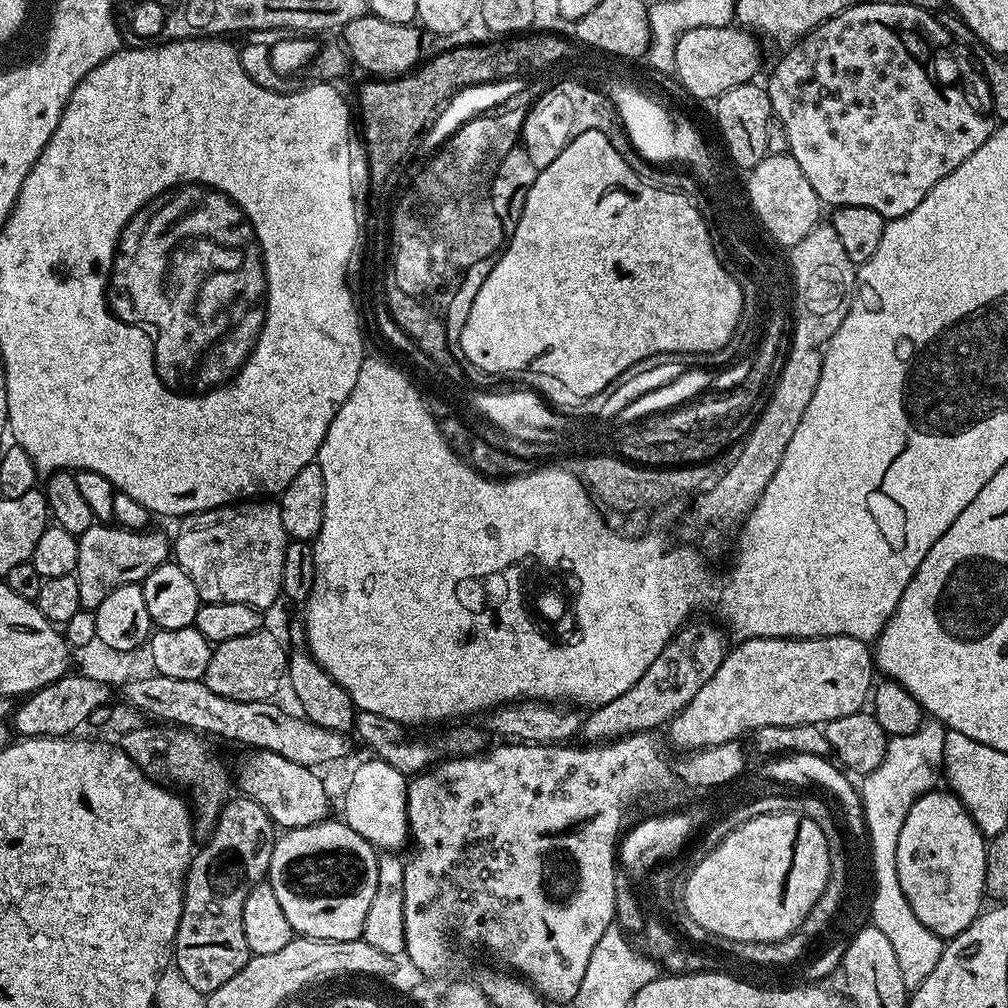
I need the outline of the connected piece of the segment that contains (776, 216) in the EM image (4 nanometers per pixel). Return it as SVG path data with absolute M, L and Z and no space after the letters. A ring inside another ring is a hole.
M792 155L765 156L758 166L754 166L748 173L746 191L752 211L760 221L763 231L771 237L777 245L791 246L810 234L812 228L821 223L820 208L822 202L818 194L814 194L814 186L802 174L802 166Z

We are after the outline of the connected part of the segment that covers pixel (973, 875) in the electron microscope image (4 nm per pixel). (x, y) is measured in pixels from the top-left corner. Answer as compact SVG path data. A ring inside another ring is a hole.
M940 791L927 792L914 802L914 806L910 806L910 814L906 814L902 834L898 834L896 869L902 894L908 896L910 910L914 910L918 922L922 922L922 926L926 926L926 930L930 930L935 936L951 938L962 934L962 930L966 930L966 926L974 922L985 903L986 837L980 832L959 798L951 791Z

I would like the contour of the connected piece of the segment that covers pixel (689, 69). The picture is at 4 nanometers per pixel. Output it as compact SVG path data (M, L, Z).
M728 25L700 27L679 36L675 46L675 75L687 92L700 100L715 100L736 85L751 83L760 68L757 37L747 29Z

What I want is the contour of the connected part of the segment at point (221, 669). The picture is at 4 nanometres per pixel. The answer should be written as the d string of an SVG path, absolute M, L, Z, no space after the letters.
M261 630L254 634L246 634L242 638L230 638L230 642L215 645L210 658L210 666L206 666L204 684L214 695L238 702L271 701L285 683L288 671L288 652L280 645L280 640L272 632Z

